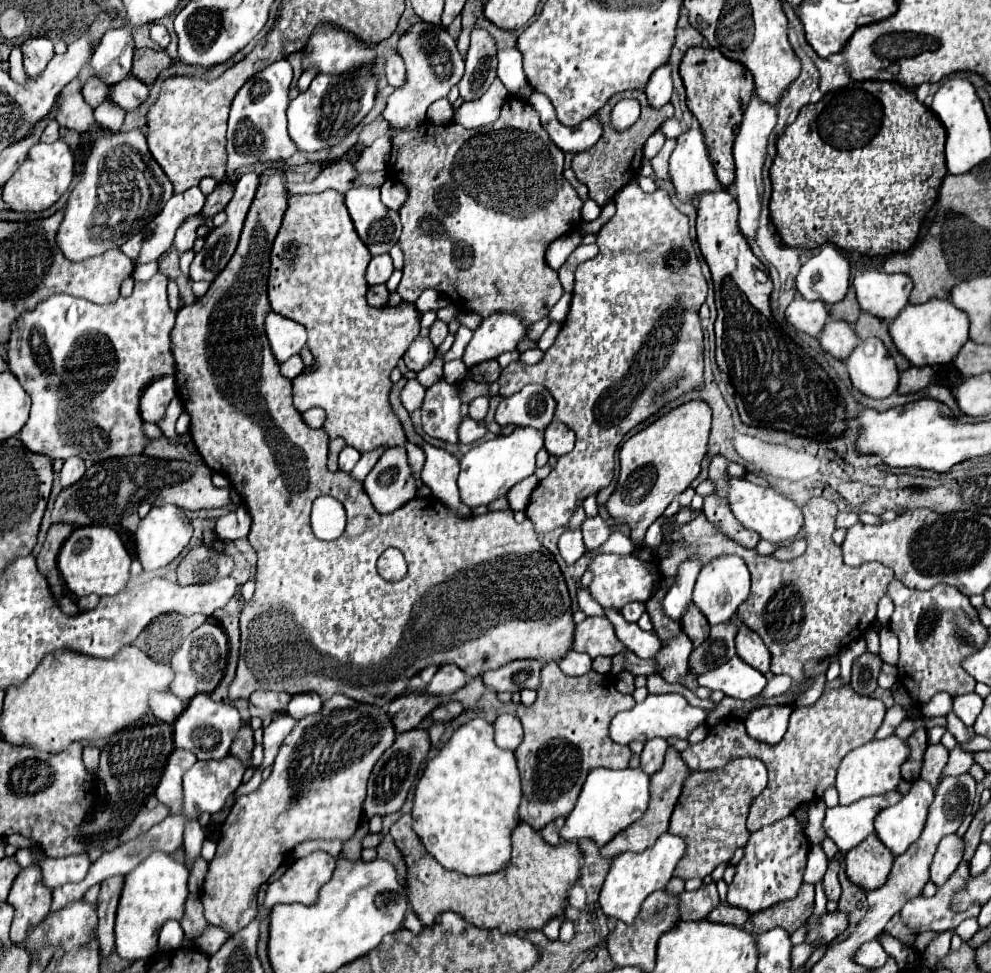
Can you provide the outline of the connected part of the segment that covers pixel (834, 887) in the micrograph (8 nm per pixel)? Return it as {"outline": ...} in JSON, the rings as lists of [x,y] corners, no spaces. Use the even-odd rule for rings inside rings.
{"outline":[[[831,859],[829,867],[827,867],[827,873],[823,877],[823,889],[825,889],[827,899],[831,899],[831,901],[839,901],[839,895],[841,895],[841,885],[837,881],[837,871],[839,871],[839,863],[835,859]]]}

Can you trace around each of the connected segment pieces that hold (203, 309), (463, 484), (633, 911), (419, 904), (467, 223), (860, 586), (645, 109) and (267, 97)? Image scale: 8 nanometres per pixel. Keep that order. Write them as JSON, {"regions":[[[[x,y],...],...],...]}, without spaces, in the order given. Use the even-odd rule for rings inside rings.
{"regions":[[[[269,167],[261,177],[259,177],[259,187],[255,193],[255,199],[249,207],[243,231],[241,231],[241,239],[237,245],[237,251],[233,255],[233,259],[229,261],[229,267],[225,267],[225,271],[221,271],[221,275],[211,283],[207,295],[203,299],[197,299],[191,305],[185,305],[179,309],[177,313],[177,323],[171,331],[171,349],[175,355],[175,363],[177,363],[177,371],[175,371],[175,379],[177,379],[177,393],[179,399],[183,401],[185,411],[191,415],[191,425],[189,425],[189,433],[193,437],[193,443],[199,451],[199,455],[203,457],[205,465],[211,471],[217,471],[221,475],[225,475],[229,479],[229,483],[233,485],[233,489],[237,491],[237,495],[241,497],[243,505],[247,507],[253,523],[251,523],[251,531],[249,531],[249,543],[253,545],[253,549],[257,551],[257,581],[255,581],[255,595],[249,603],[245,603],[243,611],[241,611],[241,659],[237,665],[237,675],[229,687],[229,699],[249,699],[251,693],[259,691],[259,689],[267,689],[267,691],[285,691],[285,693],[317,693],[323,701],[331,699],[333,695],[347,695],[355,701],[361,703],[369,703],[369,705],[377,705],[383,707],[387,703],[391,703],[393,699],[401,697],[401,693],[407,689],[409,679],[415,677],[417,673],[421,673],[423,669],[435,665],[437,669],[443,665],[457,665],[463,673],[467,673],[469,677],[477,677],[483,671],[489,669],[497,669],[513,659],[541,659],[545,663],[549,661],[559,661],[561,657],[565,657],[565,653],[569,651],[571,643],[573,643],[573,617],[571,617],[571,599],[569,599],[569,591],[565,585],[565,579],[559,571],[557,561],[553,559],[553,555],[541,545],[533,523],[529,519],[525,519],[523,523],[517,523],[513,519],[513,511],[489,511],[487,515],[473,515],[473,517],[455,517],[451,515],[451,511],[447,511],[443,507],[443,503],[435,497],[415,497],[411,499],[405,507],[399,507],[397,511],[393,511],[393,515],[377,515],[377,511],[373,509],[373,505],[369,503],[369,497],[363,493],[363,485],[357,483],[355,479],[351,479],[349,473],[343,471],[335,471],[331,473],[327,469],[327,445],[329,439],[325,439],[325,433],[321,429],[309,429],[309,425],[303,423],[301,413],[293,407],[293,393],[291,393],[291,381],[287,377],[281,375],[277,361],[273,359],[273,353],[269,351],[269,341],[265,339],[265,329],[263,329],[263,321],[265,315],[269,313],[269,299],[267,299],[267,275],[269,275],[269,253],[271,253],[271,245],[273,239],[279,231],[283,213],[287,209],[287,199],[289,199],[289,191],[285,187],[285,173],[277,171],[273,167]],[[321,495],[329,495],[335,497],[337,501],[343,503],[345,513],[347,513],[347,527],[345,533],[335,539],[335,541],[321,541],[313,535],[311,531],[311,505],[317,497]],[[395,547],[405,555],[407,561],[407,575],[401,581],[385,581],[383,577],[379,577],[377,573],[377,559],[379,555],[389,549]],[[455,595],[465,595],[465,603],[457,601]]],[[[519,427],[511,435],[495,437],[479,445],[473,445],[461,459],[461,471],[457,479],[461,501],[475,509],[479,505],[489,505],[491,501],[507,495],[513,485],[535,473],[535,455],[541,447],[543,431],[531,427]]],[[[663,833],[657,843],[649,849],[645,849],[643,853],[633,853],[633,851],[625,851],[621,855],[617,855],[611,863],[609,875],[603,883],[601,895],[599,895],[599,905],[605,911],[607,917],[619,919],[623,923],[633,923],[637,913],[641,911],[641,903],[657,889],[665,889],[665,885],[669,883],[669,879],[673,877],[673,871],[677,867],[677,863],[683,859],[685,855],[685,841],[679,835],[671,835],[671,833]]],[[[401,815],[399,821],[389,829],[389,835],[395,839],[395,845],[401,849],[405,861],[407,861],[407,891],[409,891],[409,903],[421,923],[425,927],[433,927],[437,915],[445,911],[461,913],[463,919],[471,925],[477,925],[481,929],[499,929],[501,933],[517,933],[519,929],[543,929],[547,921],[559,915],[559,911],[567,905],[567,891],[571,885],[577,883],[581,873],[581,847],[577,843],[563,841],[561,845],[549,845],[541,839],[539,831],[531,829],[527,823],[521,823],[513,831],[513,857],[511,865],[505,867],[505,871],[493,873],[493,875],[481,875],[481,877],[467,877],[461,873],[453,873],[443,869],[435,857],[425,849],[419,835],[413,831],[413,815]]],[[[515,95],[509,97],[501,107],[501,117],[493,125],[495,125],[495,131],[491,131],[491,133],[481,133],[479,129],[465,129],[459,123],[447,123],[447,125],[421,123],[413,131],[411,129],[401,131],[401,129],[393,129],[393,127],[387,129],[387,137],[391,141],[389,171],[409,191],[407,201],[399,209],[401,225],[403,225],[399,245],[401,245],[401,251],[405,255],[405,267],[403,267],[403,279],[397,287],[397,293],[405,301],[413,303],[421,295],[421,291],[435,289],[435,291],[443,293],[445,297],[449,297],[451,303],[465,313],[477,313],[477,315],[485,317],[485,315],[491,315],[493,311],[517,311],[521,317],[525,317],[525,323],[531,325],[531,323],[547,317],[549,309],[563,295],[563,287],[557,279],[557,271],[553,271],[545,263],[545,251],[555,239],[563,237],[565,233],[573,233],[579,227],[579,223],[581,223],[581,199],[579,199],[577,191],[569,185],[569,181],[563,177],[563,157],[565,157],[563,151],[549,139],[547,131],[541,127],[539,119],[537,119],[537,111],[533,111],[533,107],[529,107],[529,103],[525,103],[525,99],[515,97]]],[[[815,497],[805,503],[803,529],[807,549],[793,561],[777,561],[769,555],[755,555],[753,549],[745,549],[721,535],[701,513],[681,527],[683,541],[673,547],[679,549],[685,545],[691,557],[699,557],[701,565],[707,565],[723,555],[741,555],[745,559],[751,573],[751,595],[745,603],[741,603],[737,617],[769,647],[771,671],[793,679],[791,689],[785,693],[785,703],[793,703],[807,681],[805,663],[829,659],[869,631],[875,621],[877,601],[885,595],[889,581],[893,581],[893,571],[883,563],[871,561],[851,567],[843,561],[841,547],[833,543],[837,513],[837,505],[823,497]]],[[[643,91],[617,93],[607,101],[605,107],[601,107],[601,109],[595,113],[595,117],[597,117],[597,119],[601,121],[601,125],[603,125],[603,135],[601,135],[601,139],[599,139],[589,151],[583,151],[581,155],[575,155],[575,157],[573,157],[571,169],[575,171],[575,177],[577,177],[581,183],[585,183],[585,185],[589,187],[589,197],[591,197],[599,207],[605,207],[605,205],[617,195],[617,191],[619,191],[623,185],[627,185],[631,179],[635,179],[635,175],[637,175],[639,169],[641,169],[641,159],[643,159],[643,145],[645,145],[645,141],[647,141],[647,139],[661,127],[661,123],[663,123],[665,119],[669,119],[671,115],[673,115],[671,103],[667,103],[667,105],[661,107],[661,109],[651,109]],[[625,98],[637,99],[637,101],[641,103],[641,117],[639,117],[639,121],[637,121],[633,127],[629,127],[627,131],[621,131],[621,133],[619,133],[619,131],[615,131],[615,129],[611,127],[611,123],[609,123],[609,113],[611,113],[613,103],[617,103],[620,99]]],[[[279,59],[267,65],[263,71],[255,73],[245,81],[237,91],[231,111],[229,111],[229,129],[227,129],[227,175],[243,165],[265,163],[265,161],[285,161],[297,149],[287,135],[287,105],[289,105],[289,85],[293,79],[293,69],[287,59]]]]}

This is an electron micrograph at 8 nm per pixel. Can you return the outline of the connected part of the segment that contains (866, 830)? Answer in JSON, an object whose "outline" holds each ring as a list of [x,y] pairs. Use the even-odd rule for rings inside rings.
{"outline":[[[889,791],[885,795],[867,797],[851,805],[831,807],[827,809],[823,829],[839,849],[851,849],[875,831],[875,817],[879,811],[895,805],[899,799],[901,795],[897,791]]]}

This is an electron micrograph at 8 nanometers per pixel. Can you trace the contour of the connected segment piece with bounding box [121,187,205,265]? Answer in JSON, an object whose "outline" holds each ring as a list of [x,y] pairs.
{"outline":[[[191,187],[191,189],[187,189],[187,191],[179,193],[179,195],[173,195],[173,197],[165,203],[163,211],[161,211],[143,231],[139,231],[137,235],[133,235],[133,237],[121,247],[121,251],[123,251],[127,257],[131,257],[131,259],[135,261],[135,265],[149,263],[149,261],[159,261],[159,257],[161,257],[163,253],[167,253],[169,247],[173,245],[175,231],[181,227],[181,223],[183,223],[185,219],[193,217],[193,215],[199,215],[201,209],[203,209],[203,203],[205,203],[205,195],[201,193],[199,187]]]}

